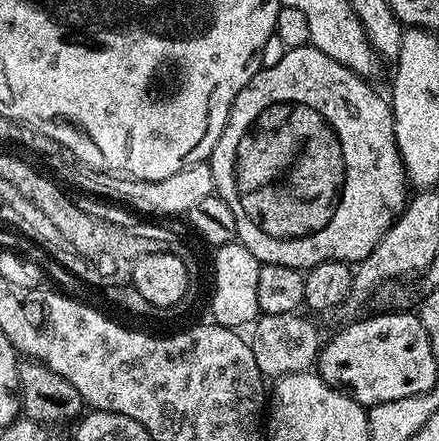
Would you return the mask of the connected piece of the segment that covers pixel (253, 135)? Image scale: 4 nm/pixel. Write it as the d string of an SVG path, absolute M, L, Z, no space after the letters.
M303 44L295 50L294 47L287 49L286 55L272 68L259 70L236 96L224 124L224 132L220 132L220 140L216 140L216 148L211 152L208 161L218 197L225 200L228 208L232 208L232 216L236 216L237 241L244 248L248 248L248 252L252 252L252 256L256 256L259 263L284 264L288 268L303 272L328 260L357 264L370 255L376 244L380 244L388 228L406 209L408 179L394 135L394 112L389 101L383 95L381 98L366 82L369 81L363 75L354 74L344 64L332 60L332 56L324 56L324 52L314 46Z

